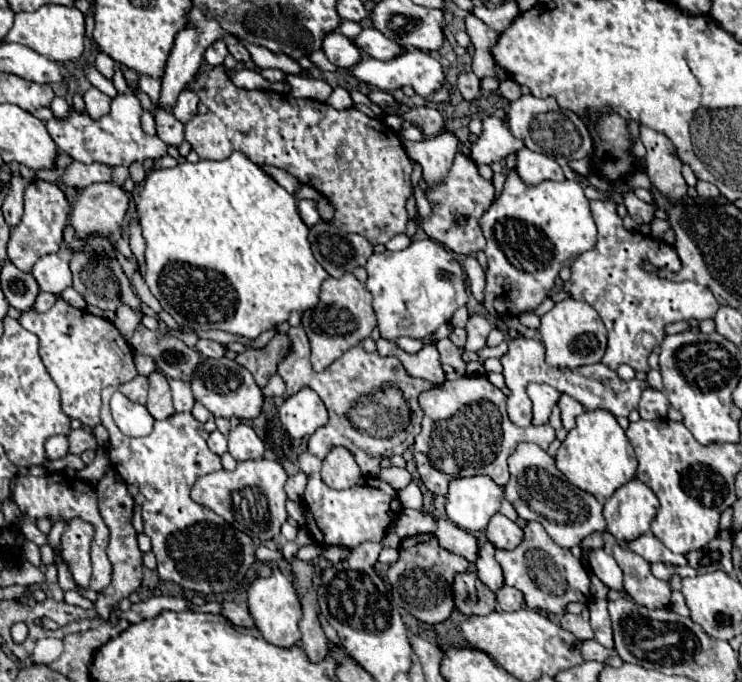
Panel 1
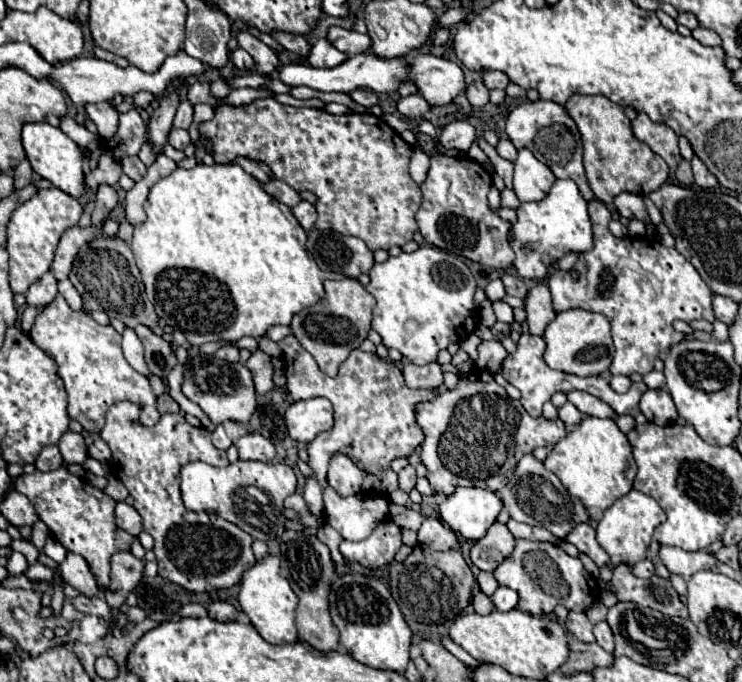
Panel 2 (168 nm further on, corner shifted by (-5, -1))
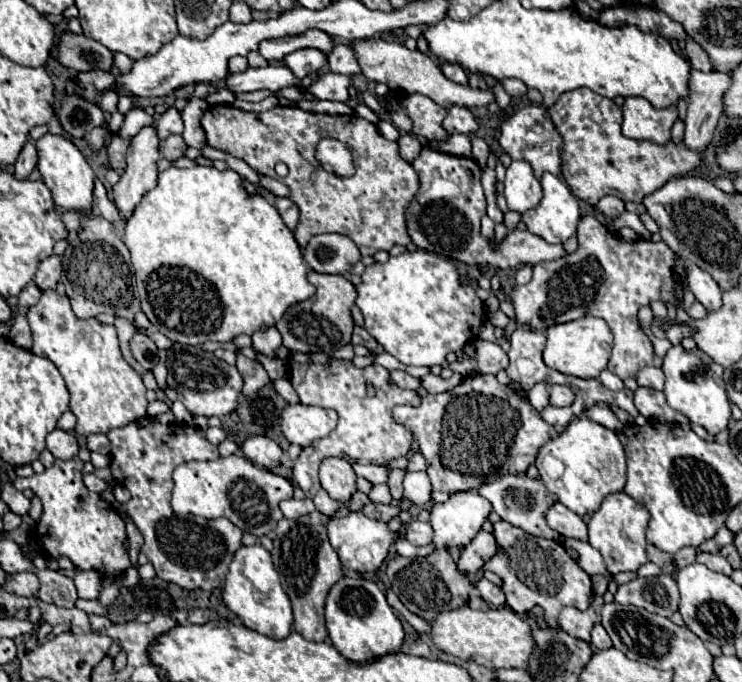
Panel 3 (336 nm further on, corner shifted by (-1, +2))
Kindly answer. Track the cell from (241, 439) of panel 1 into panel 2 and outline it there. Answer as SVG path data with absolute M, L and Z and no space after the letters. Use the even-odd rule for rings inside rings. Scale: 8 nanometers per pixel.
M257 432L245 434L235 442L239 448L239 458L241 460L259 460L259 462L271 462L275 458L275 446L263 438Z

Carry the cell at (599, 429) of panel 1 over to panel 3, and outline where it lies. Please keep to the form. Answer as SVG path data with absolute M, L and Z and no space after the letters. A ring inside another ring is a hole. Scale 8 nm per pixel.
M587 417L573 419L561 435L541 447L537 469L547 489L559 497L559 503L581 517L593 515L607 495L623 491L627 473L623 445L615 431Z

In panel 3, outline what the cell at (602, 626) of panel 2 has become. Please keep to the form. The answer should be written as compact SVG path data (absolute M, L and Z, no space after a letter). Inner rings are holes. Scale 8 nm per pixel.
M595 625L591 631L591 645L593 649L609 649L611 647L611 639L607 635L607 631L603 629L603 625Z

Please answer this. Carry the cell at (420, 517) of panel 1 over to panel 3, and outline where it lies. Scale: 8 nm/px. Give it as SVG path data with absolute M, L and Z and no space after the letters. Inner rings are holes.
M355 511L355 513L341 517L341 519L331 519L327 531L329 531L329 543L337 551L341 563L347 569L353 569L359 573L377 571L381 567L381 563L387 559L389 547L393 545L395 537L397 537L397 533L393 533L387 523L369 519L361 511Z

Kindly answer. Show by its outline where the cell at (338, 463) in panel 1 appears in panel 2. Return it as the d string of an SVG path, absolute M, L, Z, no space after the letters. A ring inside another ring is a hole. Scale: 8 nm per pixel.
M339 454L333 456L329 462L329 472L327 472L327 484L339 494L339 496L351 496L361 490L365 472L357 468L347 456Z

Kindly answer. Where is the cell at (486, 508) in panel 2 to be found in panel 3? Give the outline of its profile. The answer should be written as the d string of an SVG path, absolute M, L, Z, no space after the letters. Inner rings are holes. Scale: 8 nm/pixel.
M477 491L453 493L445 503L433 505L430 511L429 523L435 531L435 537L433 537L431 545L415 547L411 546L411 543L405 538L400 538L395 543L395 549L401 557L427 557L435 547L447 547L447 549L449 547L463 547L481 531L481 525L485 523L489 513L491 513L491 503L485 497L479 497Z

